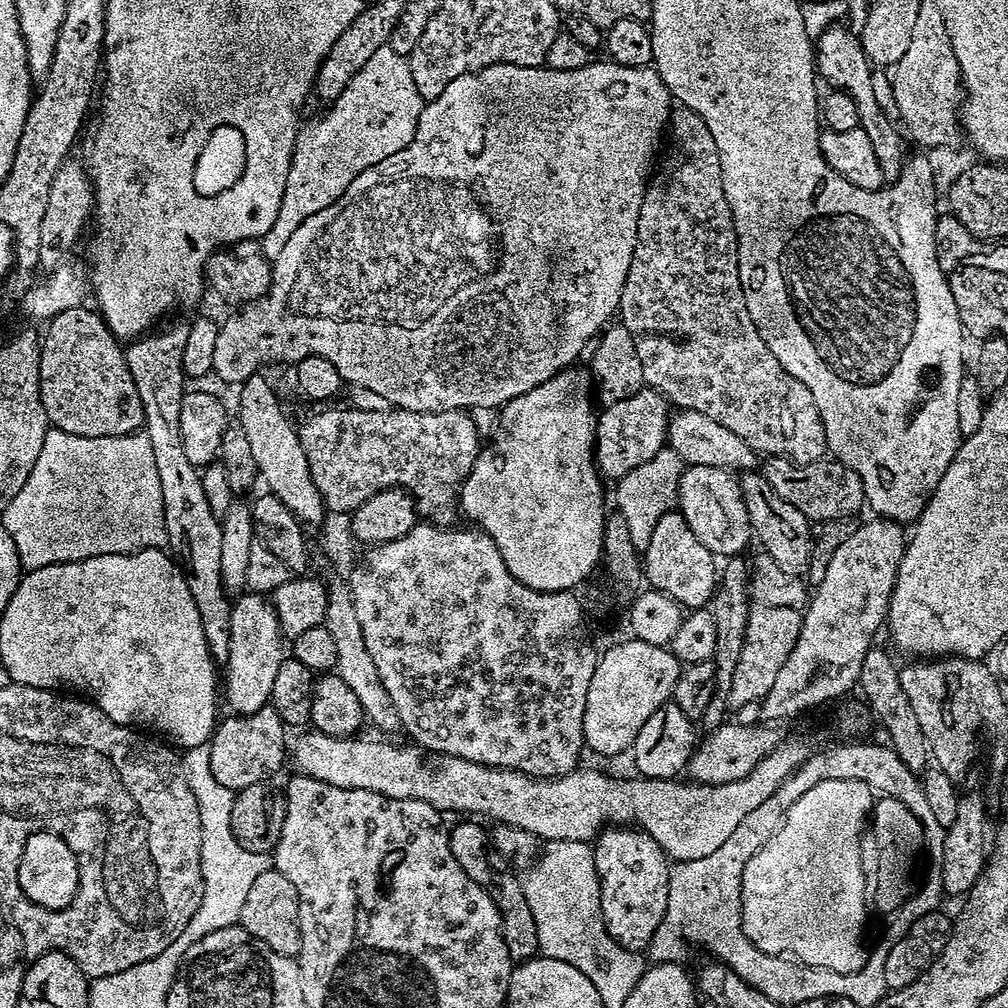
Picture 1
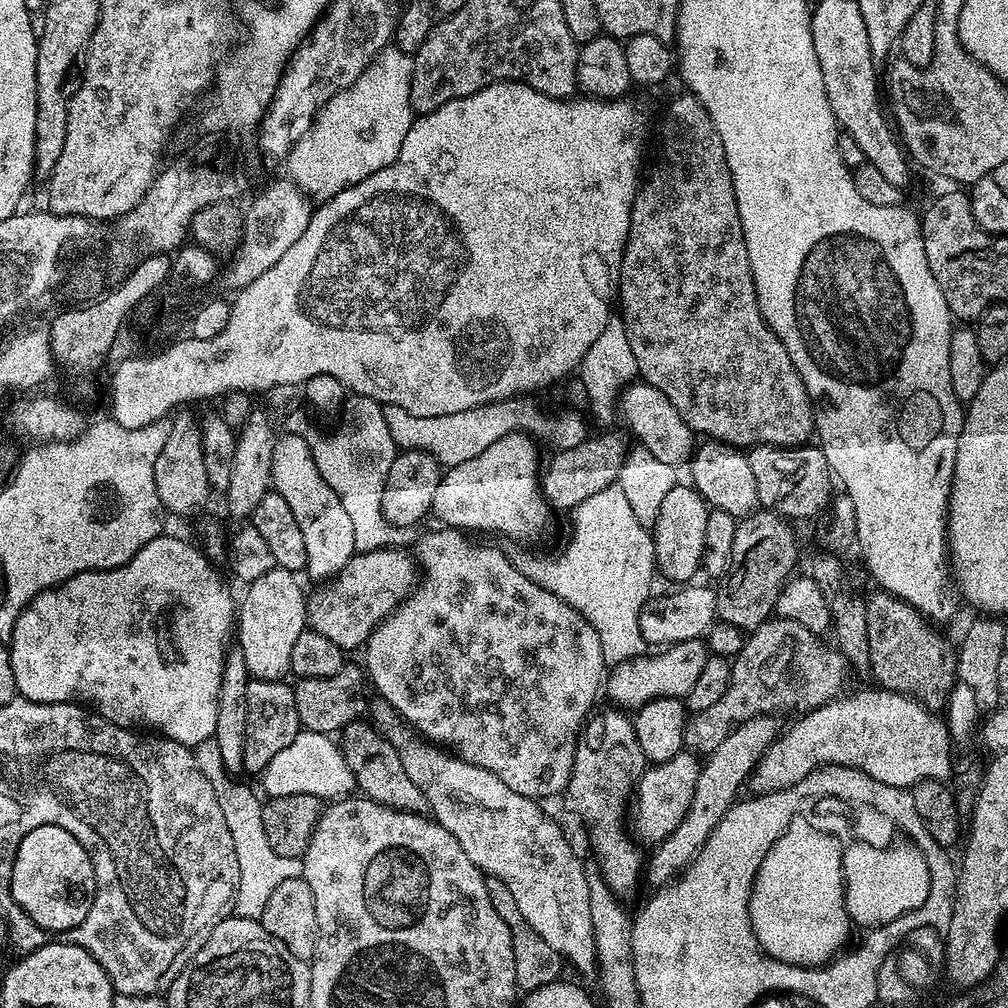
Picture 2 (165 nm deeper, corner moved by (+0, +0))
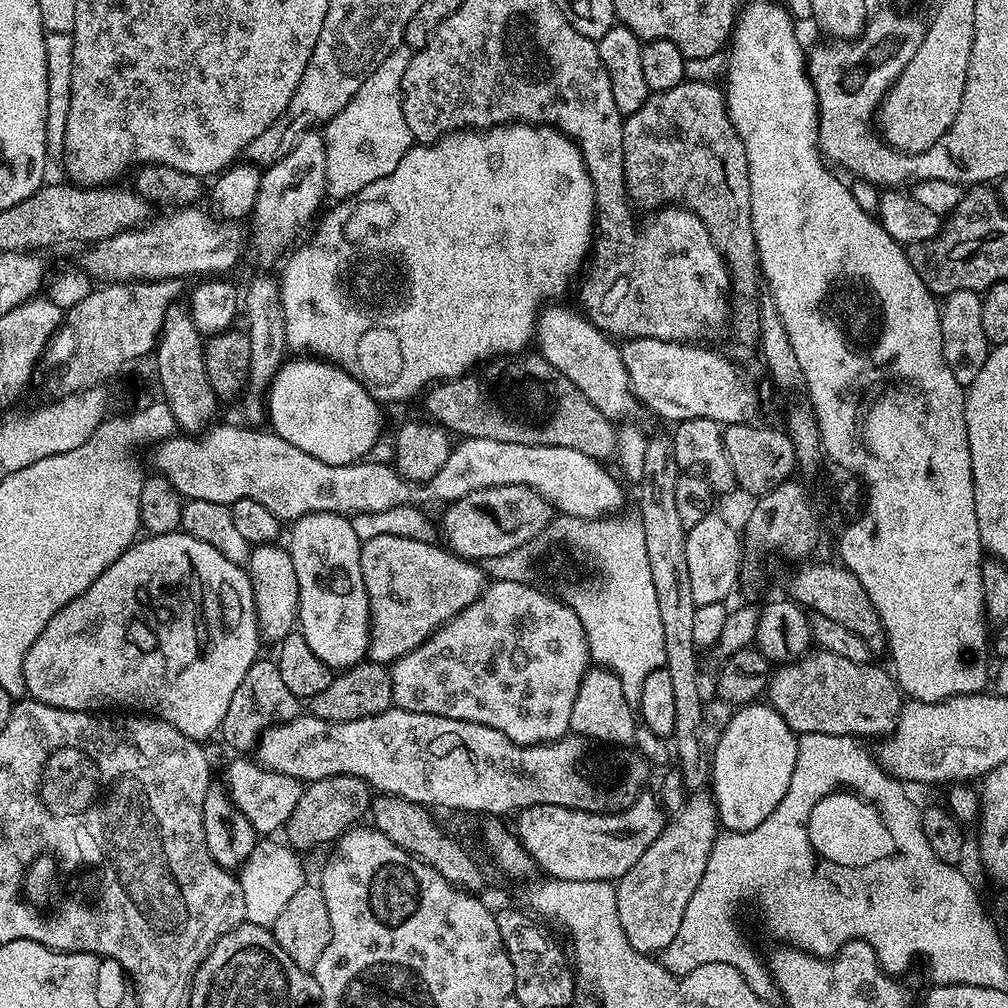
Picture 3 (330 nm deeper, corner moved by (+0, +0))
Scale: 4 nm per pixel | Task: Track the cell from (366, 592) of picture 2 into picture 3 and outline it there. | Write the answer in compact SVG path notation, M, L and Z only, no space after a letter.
M394 534L368 536L361 543L360 565L372 615L367 654L371 663L395 664L398 658L422 646L446 621L453 620L484 593L483 567L437 544Z

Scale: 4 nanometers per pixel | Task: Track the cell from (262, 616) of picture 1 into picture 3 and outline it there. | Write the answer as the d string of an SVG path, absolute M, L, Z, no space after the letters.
M279 543L258 544L248 553L246 571L252 589L254 590L254 602L256 603L256 621L260 627L261 641L272 643L272 646L279 645L282 638L286 638L297 627L298 624L298 574L294 574L294 562L290 558L287 547Z

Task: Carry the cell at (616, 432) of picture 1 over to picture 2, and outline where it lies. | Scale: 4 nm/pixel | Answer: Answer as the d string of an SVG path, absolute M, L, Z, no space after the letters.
M604 430L601 436L594 436L594 434L589 435L586 440L582 441L580 445L574 446L572 449L566 449L564 451L557 451L555 453L553 460L549 462L547 461L546 467L543 469L542 472L542 495L545 500L548 501L549 505L553 509L556 508L565 508L565 510L571 510L577 508L579 504L582 502L586 502L586 498L590 498L590 494L598 494L598 490L606 490L610 485L617 483L620 478L620 472L624 468L624 458L626 455L626 447L624 448L624 440L622 437L619 436L616 432L606 432L610 430Z

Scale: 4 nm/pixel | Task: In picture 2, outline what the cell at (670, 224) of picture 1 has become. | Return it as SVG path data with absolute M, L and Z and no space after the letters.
M691 94L673 96L667 101L668 109L664 112L664 141L660 144L660 161L656 169L637 187L636 197L632 203L628 241L624 244L624 257L618 273L618 312L622 317L626 336L629 338L631 353L637 362L638 376L643 383L660 388L666 398L678 410L678 414L688 423L693 433L701 437L711 438L747 450L758 444L774 444L778 448L794 448L809 443L808 435L814 432L814 405L808 398L808 391L794 370L794 362L790 362L790 354L786 354L786 346L774 334L774 330L762 318L758 298L752 281L750 258L746 254L746 238L742 230L742 222L738 218L738 202L734 198L734 182L730 178L730 170L726 166L726 158L722 150L722 138L718 138L718 130L714 130L714 122L710 122L710 114Z

